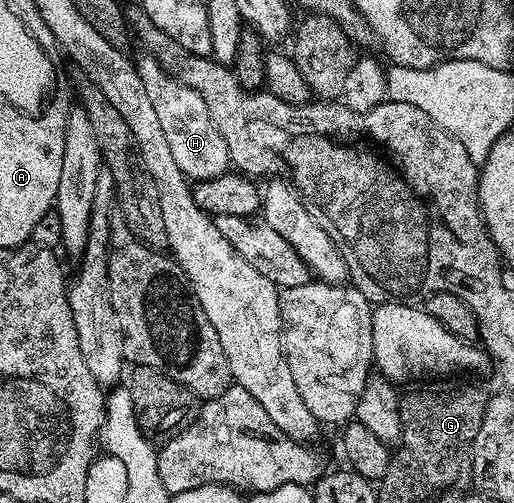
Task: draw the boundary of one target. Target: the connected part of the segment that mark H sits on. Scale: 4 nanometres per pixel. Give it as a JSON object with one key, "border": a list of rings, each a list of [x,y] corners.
{"border":[[[144,54],[135,61],[137,73],[159,116],[167,143],[175,156],[176,166],[188,180],[197,182],[220,177],[231,167],[228,146],[218,127],[210,117],[206,102],[197,91],[182,85],[169,75],[151,54]]]}

